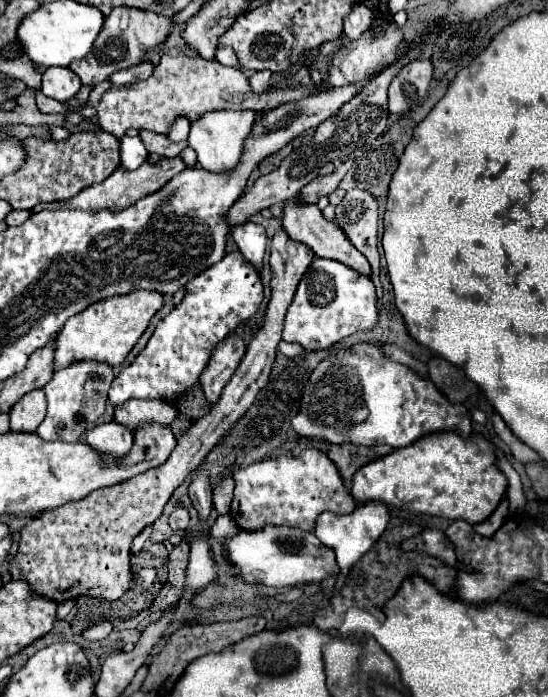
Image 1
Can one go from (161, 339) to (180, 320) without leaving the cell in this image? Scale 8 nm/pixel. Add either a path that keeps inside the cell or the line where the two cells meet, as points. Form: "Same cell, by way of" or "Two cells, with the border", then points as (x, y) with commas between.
Same cell, by way of (169, 332)

